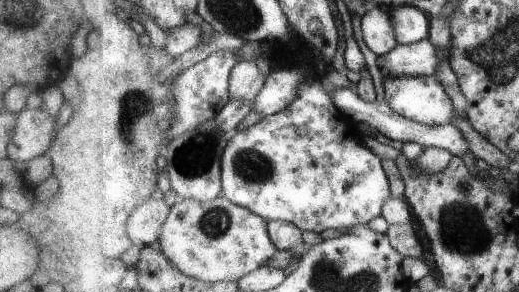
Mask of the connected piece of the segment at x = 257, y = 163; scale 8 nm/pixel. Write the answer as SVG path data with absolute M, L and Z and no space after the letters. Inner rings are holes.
M319 75L309 76L309 81L303 83L297 89L297 99L291 101L291 105L287 105L287 109L283 109L280 113L273 114L263 118L258 124L248 128L245 131L238 132L238 135L231 141L227 147L223 159L223 183L224 183L224 196L231 199L236 205L241 205L262 216L269 222L274 220L282 220L285 222L297 225L303 232L312 231L315 233L323 233L327 229L352 229L357 225L366 225L371 223L373 219L383 216L384 206L391 198L391 183L389 183L389 175L385 171L385 167L381 165L381 157L377 153L373 153L371 149L367 149L360 139L363 135L360 132L357 122L347 116L337 105L334 103L334 98L331 94L325 91L323 87L323 79Z

